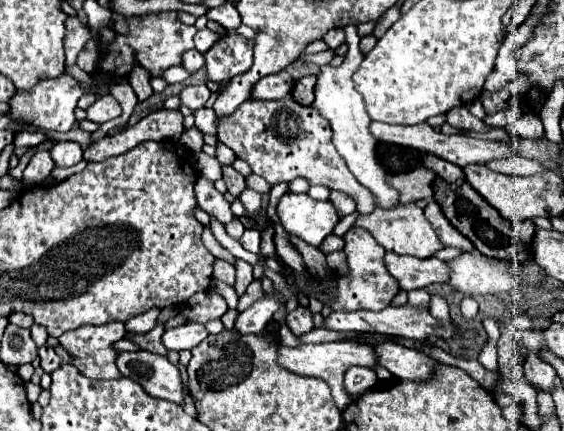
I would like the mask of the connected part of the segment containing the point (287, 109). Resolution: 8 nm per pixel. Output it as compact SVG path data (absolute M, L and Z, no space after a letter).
M291 95L277 101L249 99L241 103L235 113L223 115L217 121L217 138L230 147L237 158L247 161L259 177L267 183L289 183L297 177L309 181L309 185L323 185L343 191L357 201L357 213L369 215L373 207L373 195L351 175L343 157L331 143L331 125L315 107L297 103Z

